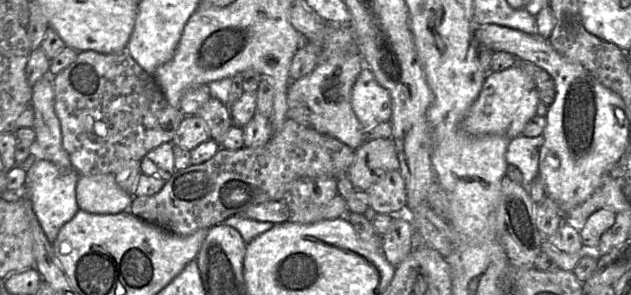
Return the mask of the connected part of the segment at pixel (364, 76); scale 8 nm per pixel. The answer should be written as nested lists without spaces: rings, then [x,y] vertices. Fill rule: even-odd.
[[[369,67],[361,69],[353,85],[351,105],[363,129],[389,121],[392,115],[390,94],[377,82]]]

